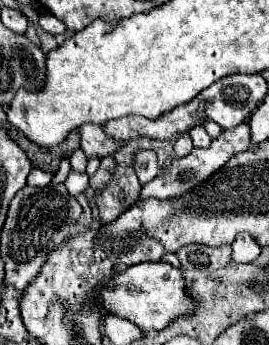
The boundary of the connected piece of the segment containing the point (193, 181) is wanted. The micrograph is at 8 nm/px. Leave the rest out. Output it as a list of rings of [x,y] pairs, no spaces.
[[[239,124],[235,128],[229,128],[229,130],[223,130],[223,134],[211,142],[209,148],[193,148],[191,154],[183,156],[183,158],[173,158],[171,164],[157,176],[153,178],[151,182],[147,182],[141,190],[141,198],[159,198],[159,200],[167,200],[167,198],[175,198],[175,196],[181,196],[189,190],[193,190],[197,184],[201,184],[205,178],[209,178],[213,172],[217,172],[231,156],[235,154],[241,154],[245,150],[249,150],[251,146],[251,128],[247,124]]]

